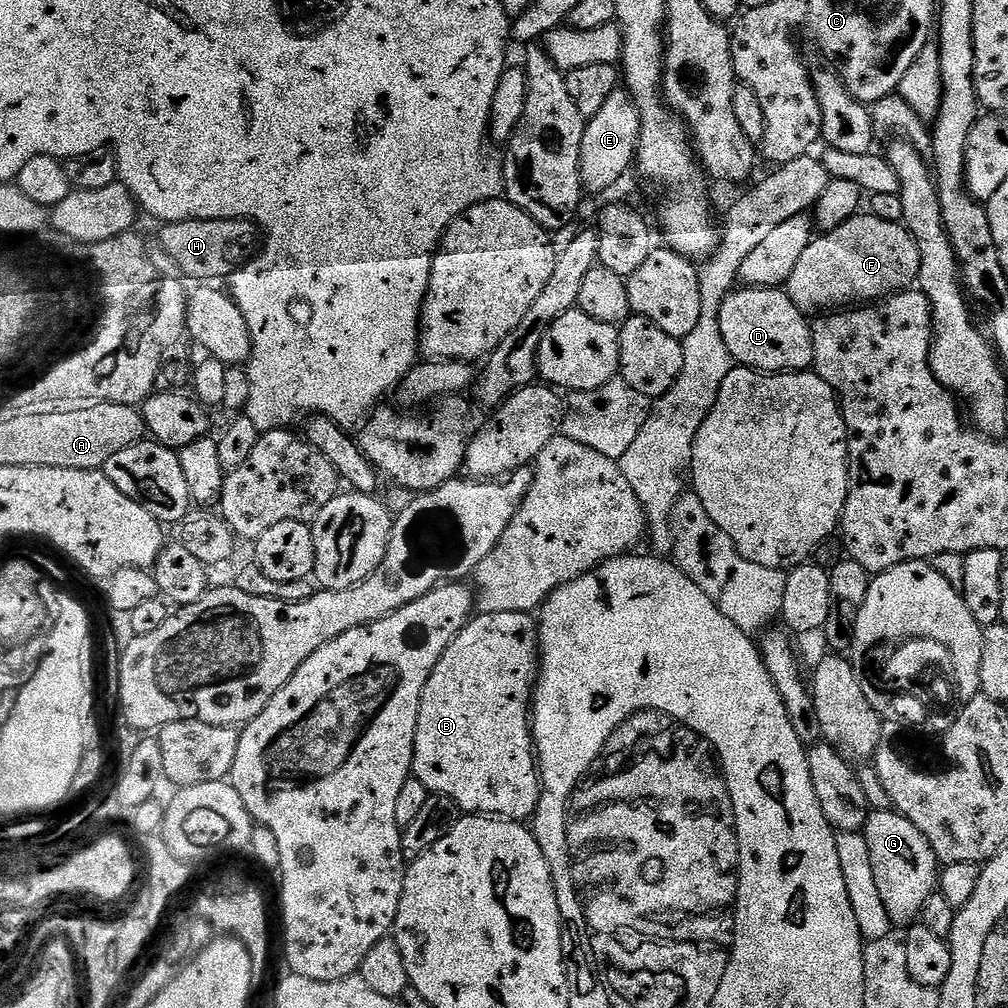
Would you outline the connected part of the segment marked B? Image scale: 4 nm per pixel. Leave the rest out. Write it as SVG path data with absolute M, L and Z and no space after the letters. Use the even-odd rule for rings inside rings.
M485 612L473 615L468 624L450 642L442 654L438 666L426 682L422 702L418 710L418 730L414 734L414 754L412 755L412 776L428 788L429 793L450 798L459 806L461 813L494 816L506 820L524 822L535 817L536 807L540 801L542 785L538 771L536 750L532 742L532 698L534 685L538 679L538 661L540 658L540 638L538 624L527 612Z

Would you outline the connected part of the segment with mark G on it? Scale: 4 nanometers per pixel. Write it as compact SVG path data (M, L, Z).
M895 810L873 811L864 823L862 834L866 838L866 846L870 846L870 866L874 866L874 883L882 896L882 906L886 906L886 914L890 914L893 925L911 925L919 917L926 898L930 898L938 888L938 861L930 842Z

